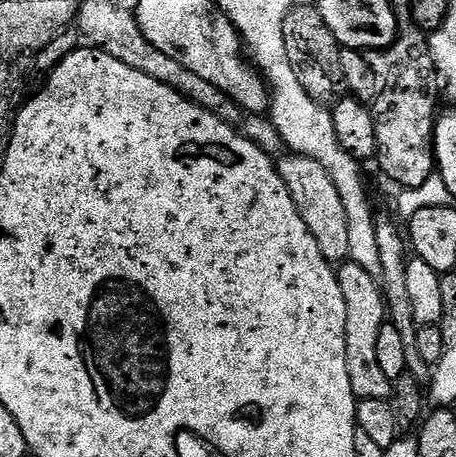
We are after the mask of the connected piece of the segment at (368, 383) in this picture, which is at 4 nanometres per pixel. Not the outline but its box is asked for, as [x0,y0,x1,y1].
[337,263,393,400]

